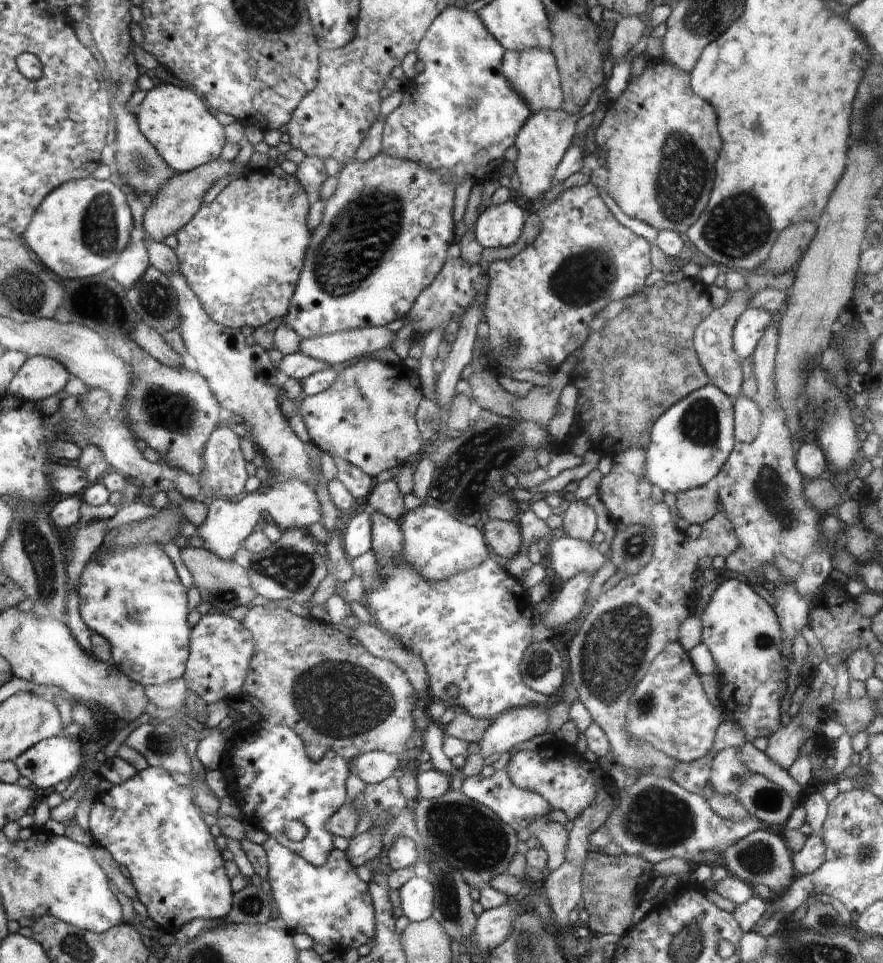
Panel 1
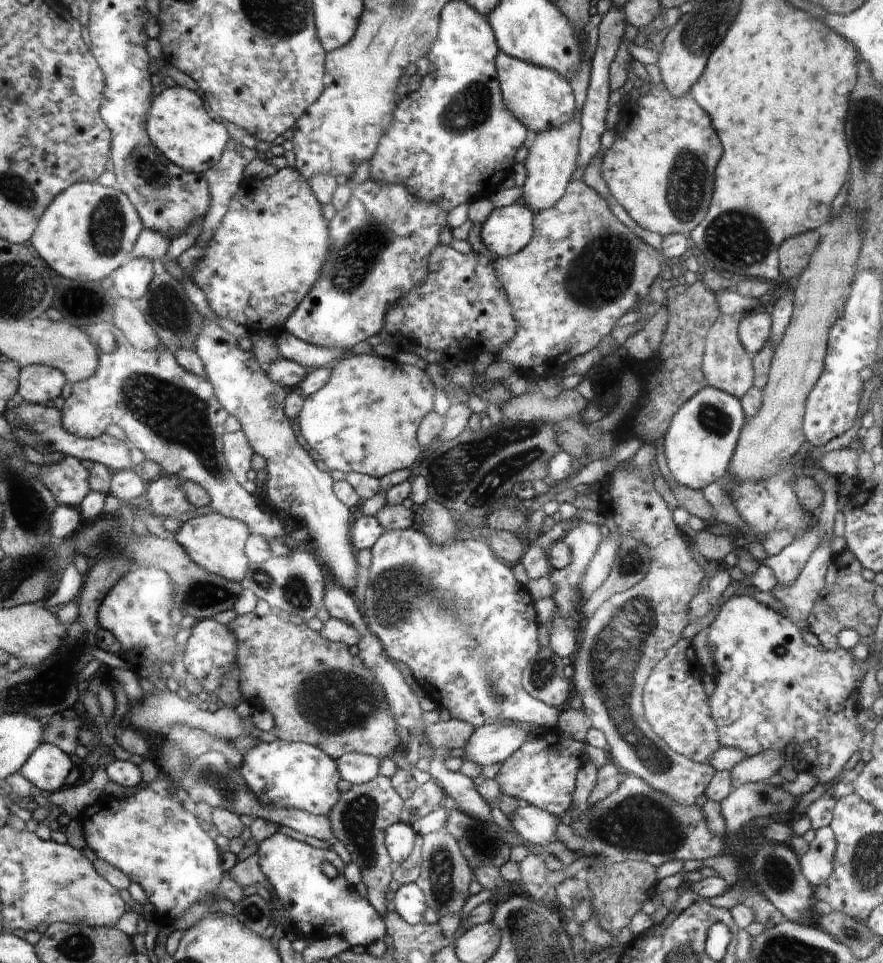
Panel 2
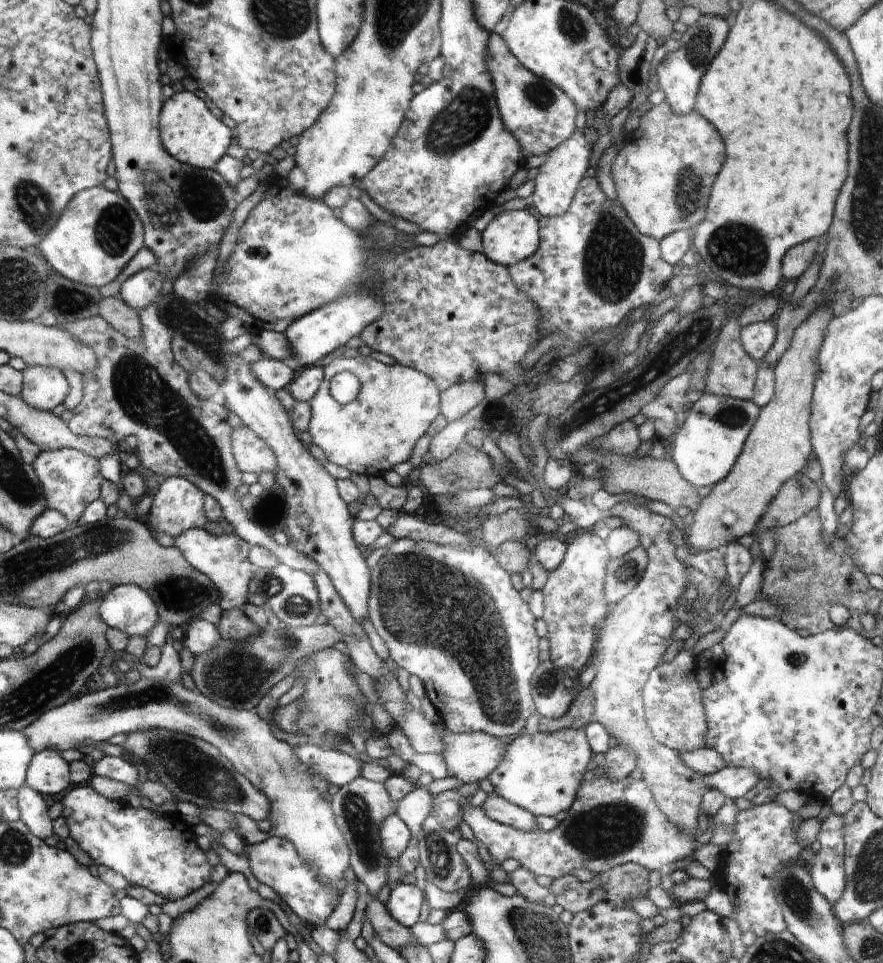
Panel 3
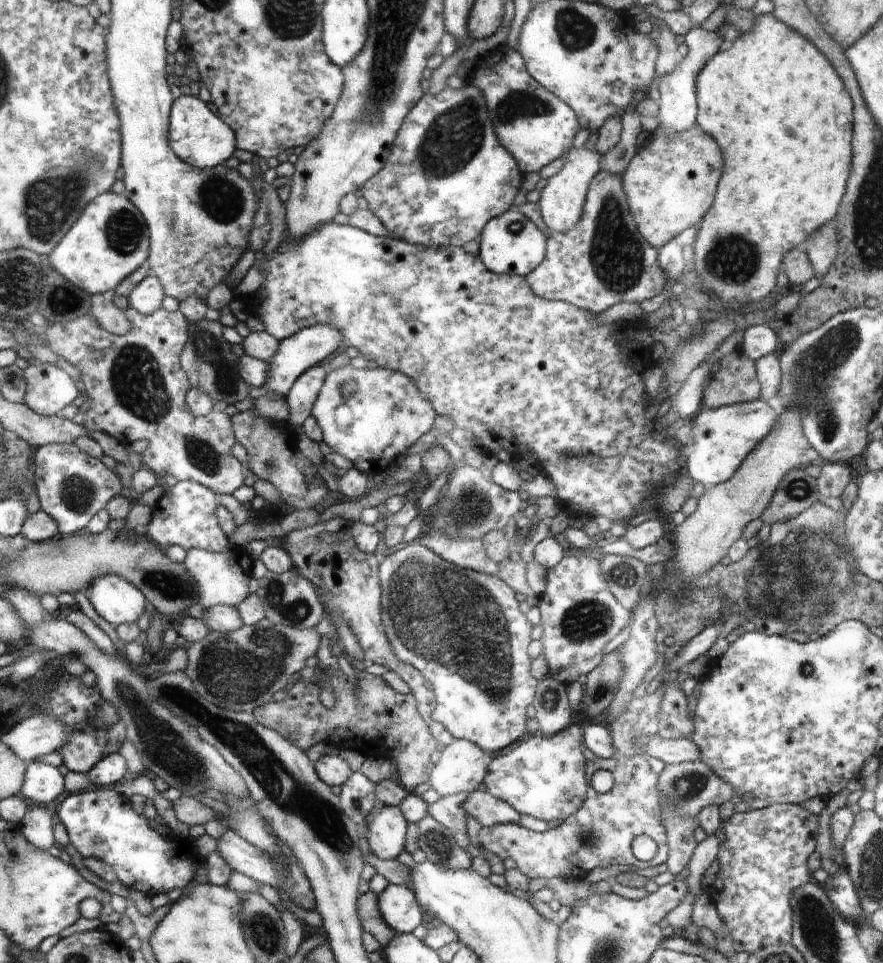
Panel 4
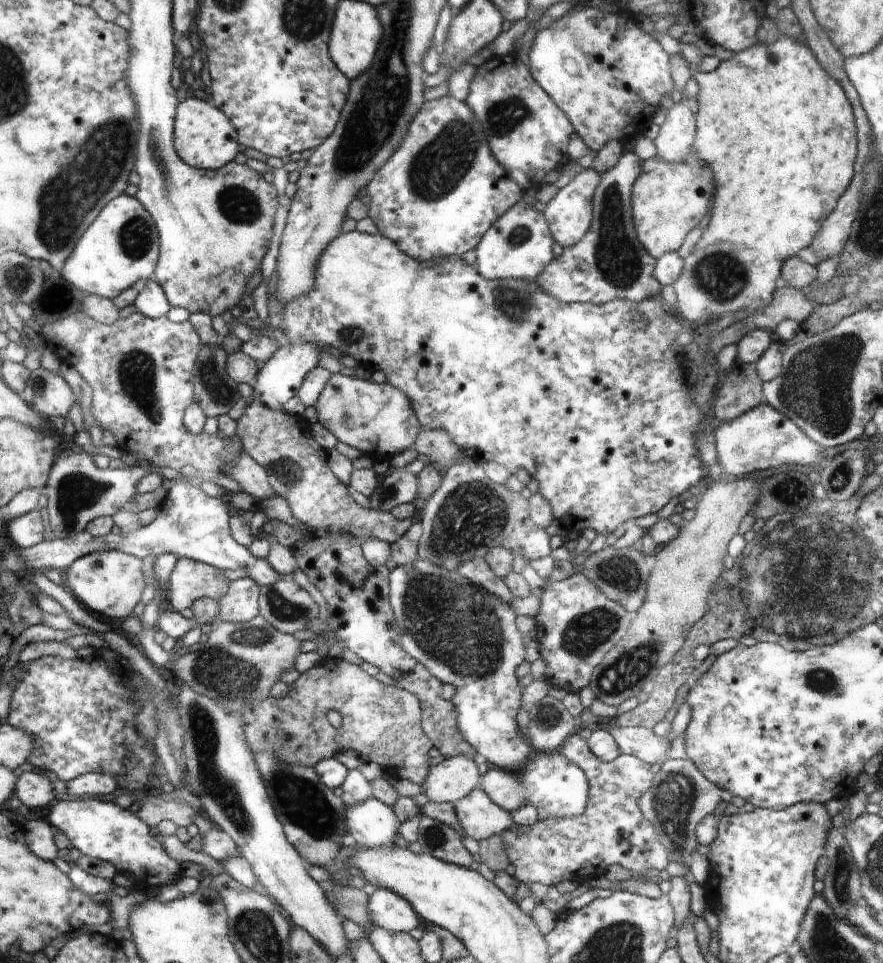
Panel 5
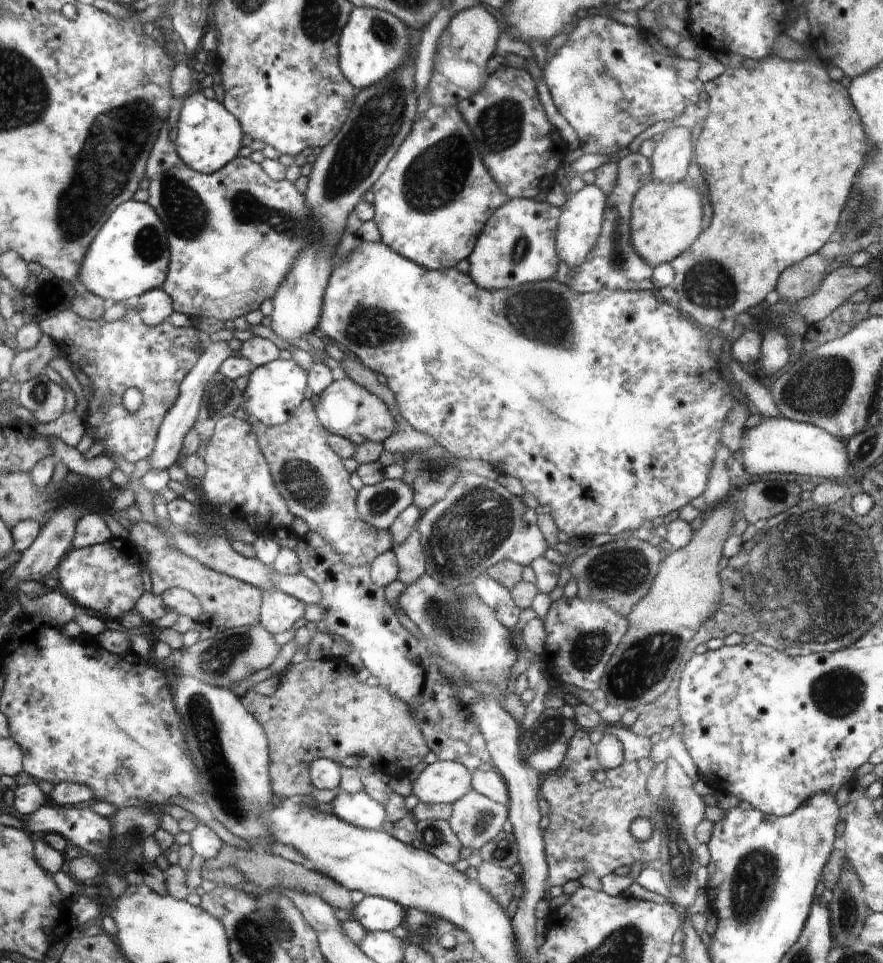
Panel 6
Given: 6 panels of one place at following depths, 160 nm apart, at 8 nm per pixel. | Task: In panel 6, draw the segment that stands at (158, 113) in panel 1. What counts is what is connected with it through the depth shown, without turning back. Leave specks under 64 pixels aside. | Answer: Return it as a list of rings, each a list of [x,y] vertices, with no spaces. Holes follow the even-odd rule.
[[[196,92],[183,100],[177,126],[175,148],[187,166],[200,173],[212,174],[226,167],[232,158],[238,157],[242,140],[245,140],[239,119],[228,112],[222,103],[206,98],[203,92]]]

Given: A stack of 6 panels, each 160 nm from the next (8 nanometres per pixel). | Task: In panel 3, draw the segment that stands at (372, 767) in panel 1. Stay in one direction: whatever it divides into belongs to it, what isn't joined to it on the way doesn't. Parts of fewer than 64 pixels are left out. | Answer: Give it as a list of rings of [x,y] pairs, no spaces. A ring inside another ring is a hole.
[[[291,746],[296,757],[310,768],[316,766],[316,772],[328,780],[329,785],[339,788],[359,779],[363,766],[359,757],[350,756],[334,749],[323,749],[319,746]]]

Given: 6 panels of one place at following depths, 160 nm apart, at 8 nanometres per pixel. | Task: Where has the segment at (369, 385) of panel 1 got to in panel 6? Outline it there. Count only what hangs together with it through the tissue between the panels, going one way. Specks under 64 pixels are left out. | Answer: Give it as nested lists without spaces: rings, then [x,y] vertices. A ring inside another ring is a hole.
[[[349,377],[334,380],[320,394],[315,410],[328,433],[354,441],[356,445],[365,441],[382,443],[398,430],[396,414],[390,410],[390,406]]]

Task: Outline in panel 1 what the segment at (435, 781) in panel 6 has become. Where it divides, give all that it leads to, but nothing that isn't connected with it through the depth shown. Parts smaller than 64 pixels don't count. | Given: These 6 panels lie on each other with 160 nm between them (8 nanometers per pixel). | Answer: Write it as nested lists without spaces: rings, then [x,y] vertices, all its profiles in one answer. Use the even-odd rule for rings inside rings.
[[[516,707],[504,711],[480,739],[479,753],[488,761],[508,752],[512,746],[543,734],[548,724],[548,710],[542,707]]]

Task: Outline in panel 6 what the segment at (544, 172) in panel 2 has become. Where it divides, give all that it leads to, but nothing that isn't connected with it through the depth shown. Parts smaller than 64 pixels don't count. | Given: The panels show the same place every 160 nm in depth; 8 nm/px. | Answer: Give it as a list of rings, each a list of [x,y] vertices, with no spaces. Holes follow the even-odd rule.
[[[586,184],[576,193],[570,194],[566,202],[560,208],[558,224],[556,228],[555,246],[558,257],[565,261],[569,267],[580,266],[592,252],[596,238],[602,232],[604,222],[605,194],[594,184]]]

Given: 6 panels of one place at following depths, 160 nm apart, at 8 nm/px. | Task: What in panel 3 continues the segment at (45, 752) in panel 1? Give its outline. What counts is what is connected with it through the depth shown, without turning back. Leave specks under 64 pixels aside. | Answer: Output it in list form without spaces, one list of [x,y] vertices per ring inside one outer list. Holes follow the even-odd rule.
[[[42,750],[34,753],[26,785],[40,794],[56,796],[70,786],[70,776],[71,770],[58,752]]]

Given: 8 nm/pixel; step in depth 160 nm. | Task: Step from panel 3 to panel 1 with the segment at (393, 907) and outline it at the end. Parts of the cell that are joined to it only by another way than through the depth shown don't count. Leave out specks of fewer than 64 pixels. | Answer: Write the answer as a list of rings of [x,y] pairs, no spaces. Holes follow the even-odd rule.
[[[412,877],[399,888],[403,914],[410,922],[423,921],[431,916],[433,909],[432,885],[428,879]]]

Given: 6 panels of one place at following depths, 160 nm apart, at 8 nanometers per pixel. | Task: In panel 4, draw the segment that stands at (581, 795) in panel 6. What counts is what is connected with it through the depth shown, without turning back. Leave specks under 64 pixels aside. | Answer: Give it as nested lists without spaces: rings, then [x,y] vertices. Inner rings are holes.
[[[638,754],[632,758],[620,760],[597,758],[587,760],[586,777],[588,789],[584,804],[564,820],[560,826],[546,832],[527,830],[521,825],[500,824],[480,826],[477,840],[484,850],[504,861],[512,858],[517,868],[528,876],[528,879],[563,877],[571,872],[584,876],[595,868],[612,865],[633,866],[637,869],[657,867],[666,862],[669,849],[660,821],[659,798],[657,797],[658,775],[652,771],[646,756]],[[598,770],[612,773],[614,786],[610,792],[599,794],[592,787],[591,777]],[[634,836],[648,836],[658,844],[658,852],[648,862],[642,862],[632,854],[630,846]]]

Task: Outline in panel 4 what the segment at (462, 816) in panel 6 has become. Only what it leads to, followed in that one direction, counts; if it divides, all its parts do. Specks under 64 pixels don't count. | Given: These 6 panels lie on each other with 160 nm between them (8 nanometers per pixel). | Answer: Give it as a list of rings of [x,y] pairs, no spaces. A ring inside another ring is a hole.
[[[484,790],[468,794],[464,802],[464,811],[467,816],[475,818],[480,826],[488,827],[500,824],[520,825],[522,818],[510,804]]]

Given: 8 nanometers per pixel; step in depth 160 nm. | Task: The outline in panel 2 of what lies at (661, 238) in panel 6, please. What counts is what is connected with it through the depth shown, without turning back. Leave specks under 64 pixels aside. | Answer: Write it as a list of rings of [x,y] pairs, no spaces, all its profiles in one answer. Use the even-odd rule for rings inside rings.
[[[660,82],[660,84],[652,83],[650,87],[648,93],[645,96],[641,96],[635,104],[627,103],[622,108],[622,120],[614,127],[616,140],[613,144],[612,152],[606,152],[603,162],[601,162],[602,176],[611,192],[611,199],[618,201],[638,226],[663,237],[672,233],[682,233],[688,236],[704,220],[704,216],[706,216],[710,206],[715,185],[715,168],[722,156],[723,146],[715,128],[712,126],[710,116],[705,110],[700,108],[700,105],[695,100],[690,100],[687,96],[680,99],[672,96],[663,82]]]

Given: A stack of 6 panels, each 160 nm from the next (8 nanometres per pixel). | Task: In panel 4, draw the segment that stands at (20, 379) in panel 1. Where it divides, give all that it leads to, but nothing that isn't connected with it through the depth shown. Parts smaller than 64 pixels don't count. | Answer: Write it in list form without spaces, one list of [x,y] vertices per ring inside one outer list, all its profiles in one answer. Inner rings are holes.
[[[32,358],[29,361],[28,368],[23,370],[23,376],[26,382],[24,404],[38,415],[59,415],[62,408],[70,406],[78,398],[78,388],[70,380],[70,376],[64,370],[54,366],[54,364],[44,364],[40,360]]]

